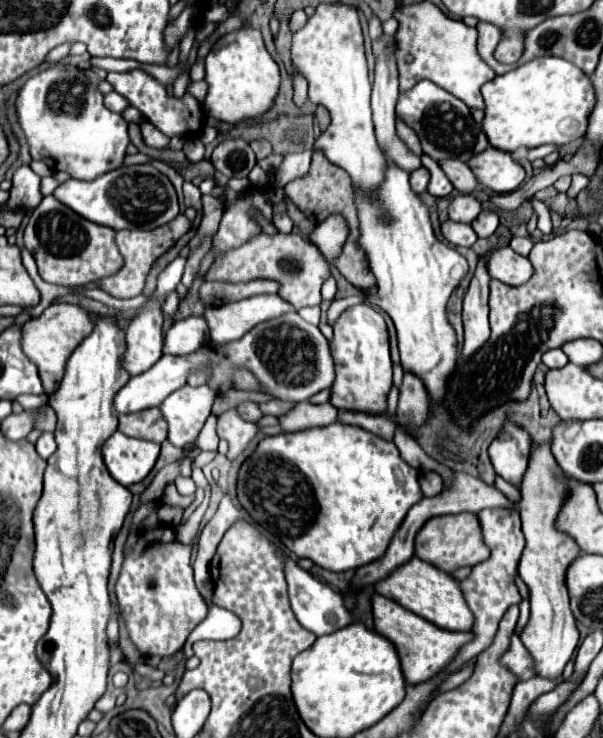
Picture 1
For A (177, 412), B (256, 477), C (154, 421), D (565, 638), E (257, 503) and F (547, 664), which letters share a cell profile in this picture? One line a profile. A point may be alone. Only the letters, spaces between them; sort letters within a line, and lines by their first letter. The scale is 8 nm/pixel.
A
B E
C
D F

